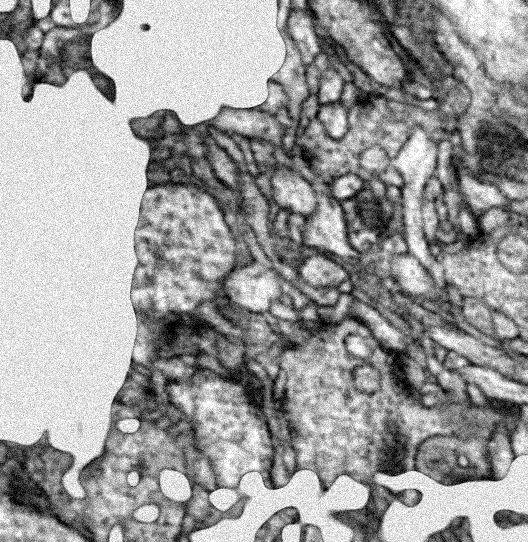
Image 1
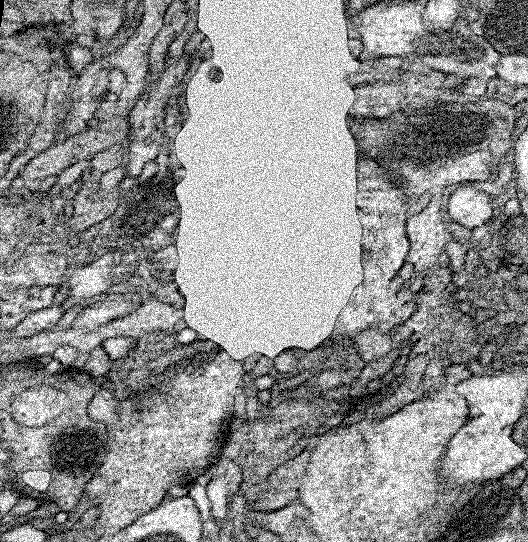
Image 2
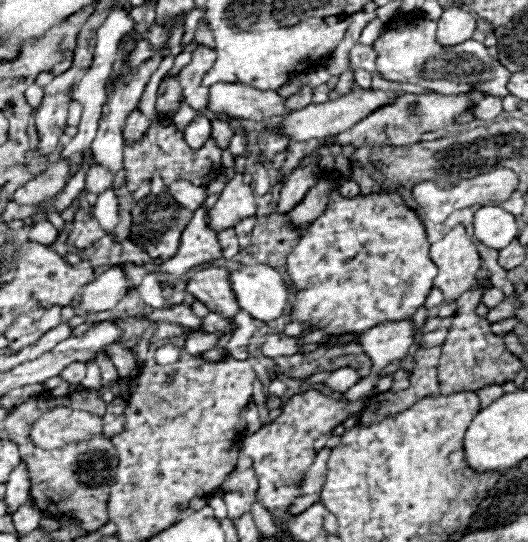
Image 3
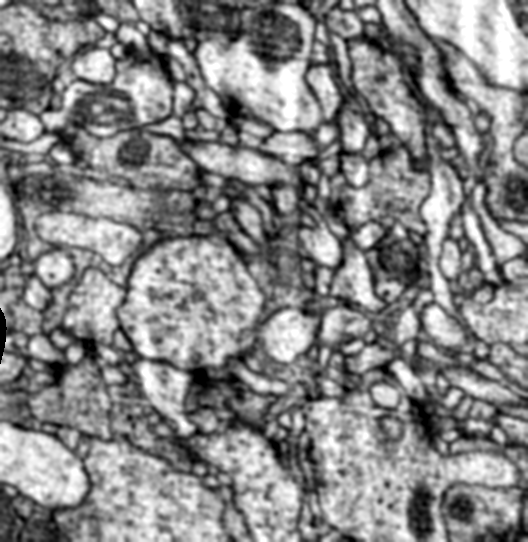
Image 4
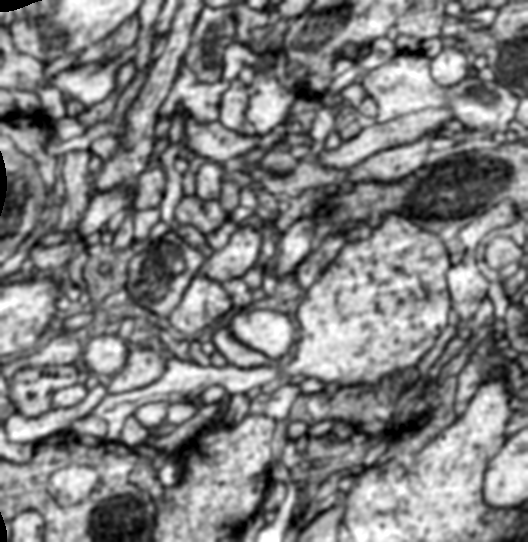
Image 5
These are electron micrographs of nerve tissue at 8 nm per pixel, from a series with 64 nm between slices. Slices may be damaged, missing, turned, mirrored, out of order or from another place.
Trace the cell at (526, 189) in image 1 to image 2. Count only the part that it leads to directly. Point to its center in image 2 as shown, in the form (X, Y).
(54, 160)

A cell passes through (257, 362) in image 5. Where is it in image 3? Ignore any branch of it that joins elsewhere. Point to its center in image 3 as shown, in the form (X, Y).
(211, 286)

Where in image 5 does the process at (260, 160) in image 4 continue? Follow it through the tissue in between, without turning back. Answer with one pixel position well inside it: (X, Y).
(402, 131)

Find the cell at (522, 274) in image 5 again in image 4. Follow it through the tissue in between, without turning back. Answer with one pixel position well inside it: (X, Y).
(35, 294)

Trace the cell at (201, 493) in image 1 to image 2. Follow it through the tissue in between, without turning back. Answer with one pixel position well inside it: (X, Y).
(277, 522)

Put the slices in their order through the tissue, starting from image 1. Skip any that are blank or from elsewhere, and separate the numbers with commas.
1, 4, 3, 2, 5

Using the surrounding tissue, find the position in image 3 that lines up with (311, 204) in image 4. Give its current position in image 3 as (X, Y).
(241, 163)

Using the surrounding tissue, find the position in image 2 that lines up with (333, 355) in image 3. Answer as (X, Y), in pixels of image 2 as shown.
(325, 353)

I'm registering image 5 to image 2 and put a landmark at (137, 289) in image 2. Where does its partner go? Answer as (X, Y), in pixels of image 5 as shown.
(160, 353)

